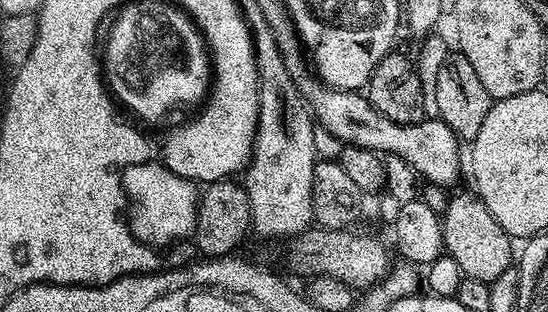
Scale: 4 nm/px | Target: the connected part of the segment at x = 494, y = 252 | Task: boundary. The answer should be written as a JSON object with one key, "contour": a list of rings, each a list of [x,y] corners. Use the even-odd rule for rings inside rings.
{"contour":[[[454,193],[442,217],[441,227],[445,254],[455,260],[464,277],[490,283],[503,276],[503,272],[507,272],[507,268],[514,265],[514,239],[510,238],[506,230],[501,227],[499,220],[491,216],[487,204],[483,204],[483,200],[478,198],[476,193],[457,195]]]}

